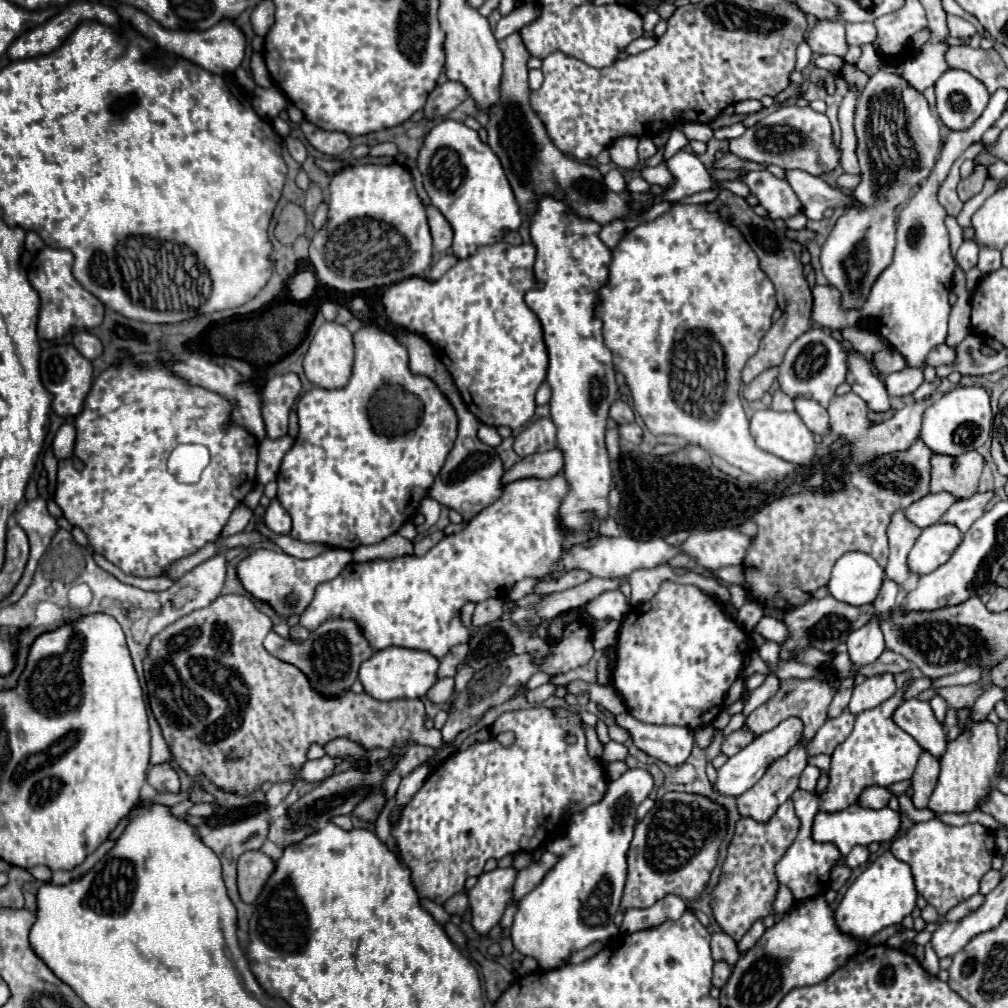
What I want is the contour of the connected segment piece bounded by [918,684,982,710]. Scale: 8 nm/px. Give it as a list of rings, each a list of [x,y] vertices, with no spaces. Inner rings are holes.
[[[968,684],[968,686],[950,686],[950,688],[928,688],[918,694],[918,700],[930,702],[932,696],[942,696],[950,708],[964,708],[964,706],[974,706],[976,698],[982,694],[980,684]]]

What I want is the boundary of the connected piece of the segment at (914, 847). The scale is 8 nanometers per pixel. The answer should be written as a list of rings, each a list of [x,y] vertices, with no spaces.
[[[934,817],[915,824],[908,832],[899,835],[891,843],[890,851],[898,860],[910,864],[918,894],[932,904],[938,914],[946,914],[958,902],[978,894],[980,878],[990,870],[994,852],[988,840],[996,840],[982,824],[951,826]]]

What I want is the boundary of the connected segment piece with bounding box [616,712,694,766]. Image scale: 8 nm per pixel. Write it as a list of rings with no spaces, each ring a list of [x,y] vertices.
[[[622,712],[616,716],[616,724],[626,728],[632,734],[634,744],[644,750],[646,754],[670,764],[680,766],[686,762],[686,758],[692,752],[692,730],[684,726],[656,726],[656,724],[644,724],[630,716],[628,712]]]

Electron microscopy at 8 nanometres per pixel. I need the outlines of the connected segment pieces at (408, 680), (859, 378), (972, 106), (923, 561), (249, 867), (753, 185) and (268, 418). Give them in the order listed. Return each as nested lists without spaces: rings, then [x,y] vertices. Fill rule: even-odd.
[[[390,646],[386,650],[378,650],[360,666],[360,682],[364,690],[376,700],[398,700],[398,698],[424,698],[426,692],[438,680],[438,664],[440,660],[430,652],[408,650]]]
[[[848,340],[840,342],[842,350],[848,358],[848,374],[846,382],[852,386],[852,392],[858,394],[868,402],[868,408],[874,412],[884,412],[890,408],[890,398],[886,394],[886,388],[878,376],[872,374],[872,368],[864,354],[852,348]]]
[[[946,70],[936,88],[936,110],[950,130],[966,130],[988,104],[986,86],[966,70]]]
[[[932,524],[922,530],[914,548],[908,554],[908,568],[912,574],[924,576],[942,566],[962,542],[962,532],[950,524]]]
[[[260,850],[244,852],[238,858],[238,892],[244,902],[254,902],[274,872],[274,860]]]
[[[768,170],[762,172],[750,172],[742,178],[742,182],[748,184],[748,188],[758,196],[760,206],[764,206],[770,212],[770,218],[790,218],[796,212],[800,212],[802,204],[790,184],[786,180],[778,180]]]
[[[280,374],[266,382],[262,390],[262,416],[270,438],[280,438],[288,432],[288,414],[302,390],[298,374]]]

